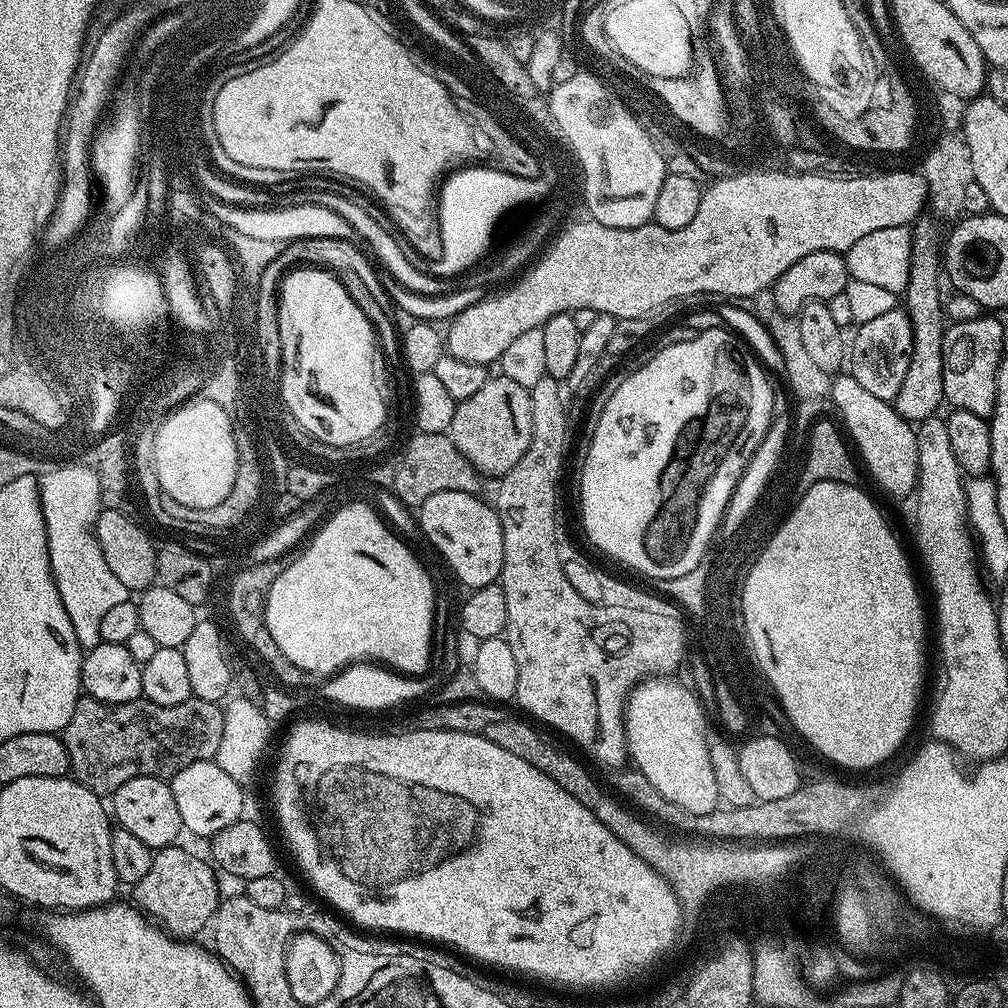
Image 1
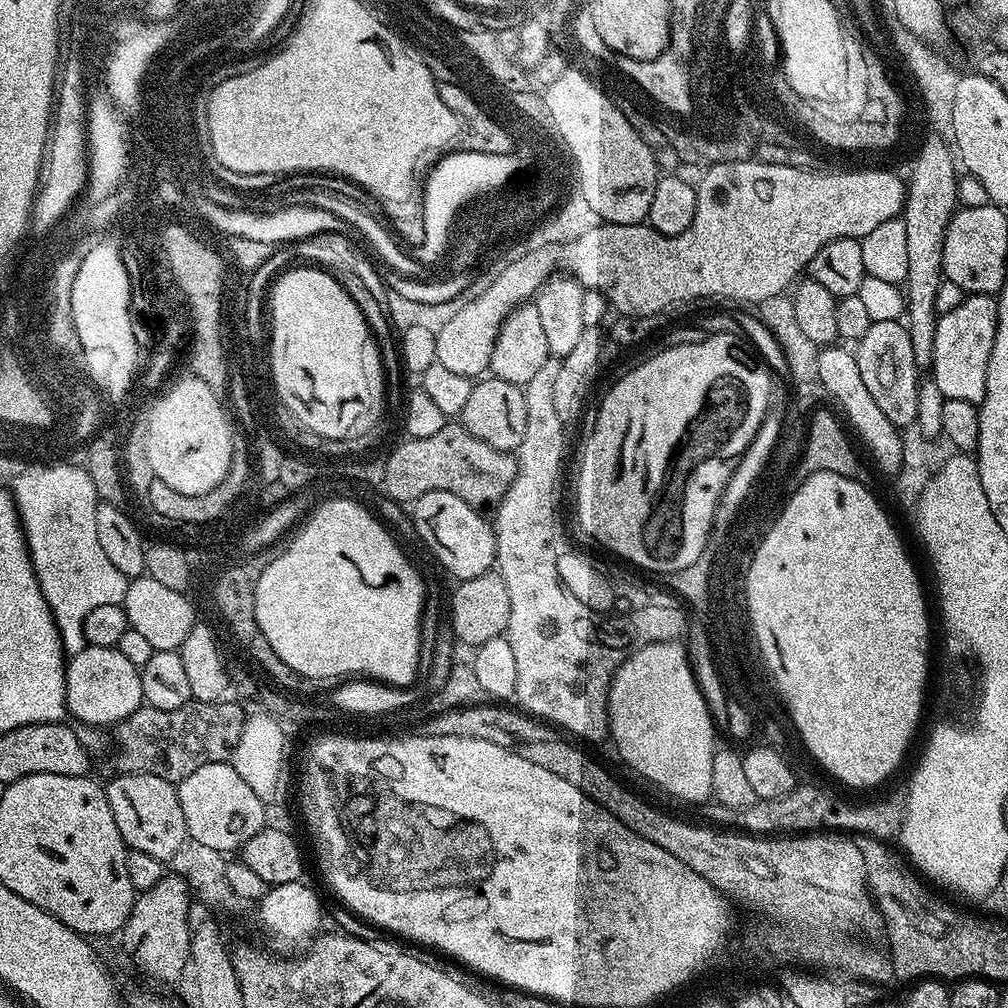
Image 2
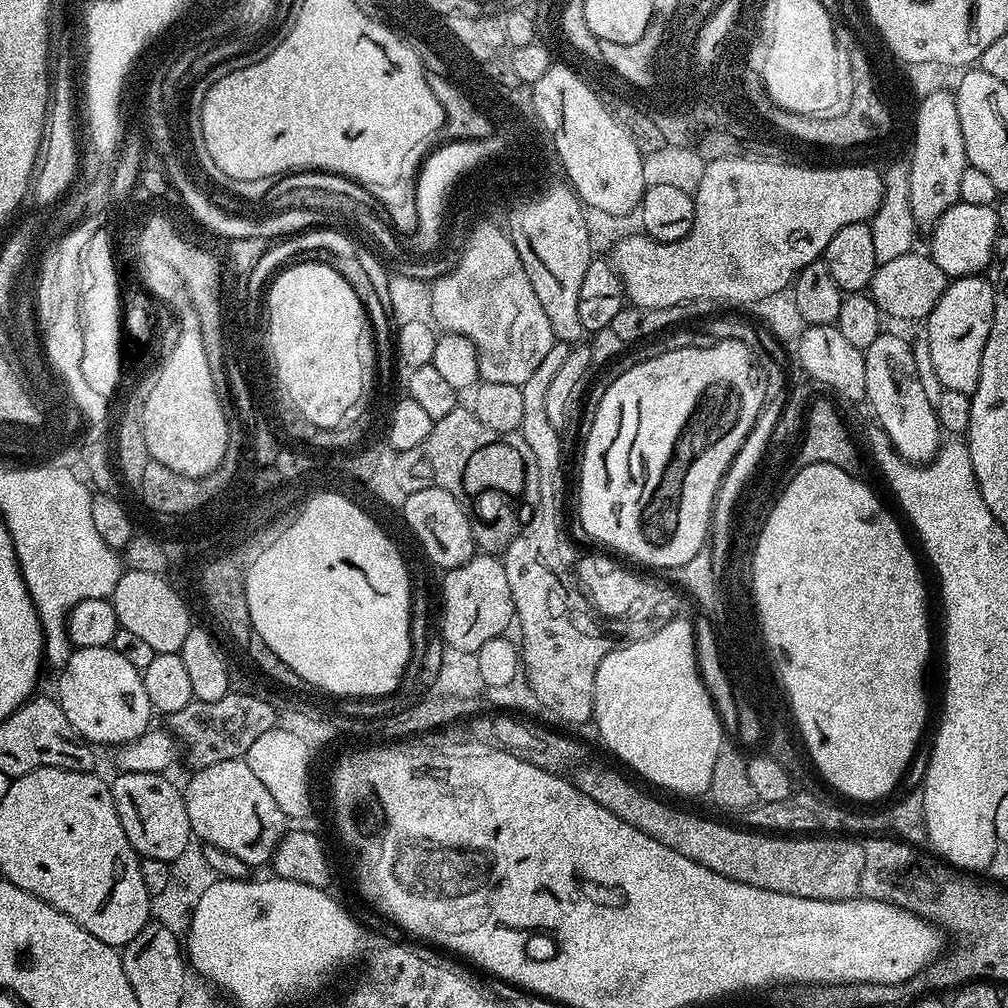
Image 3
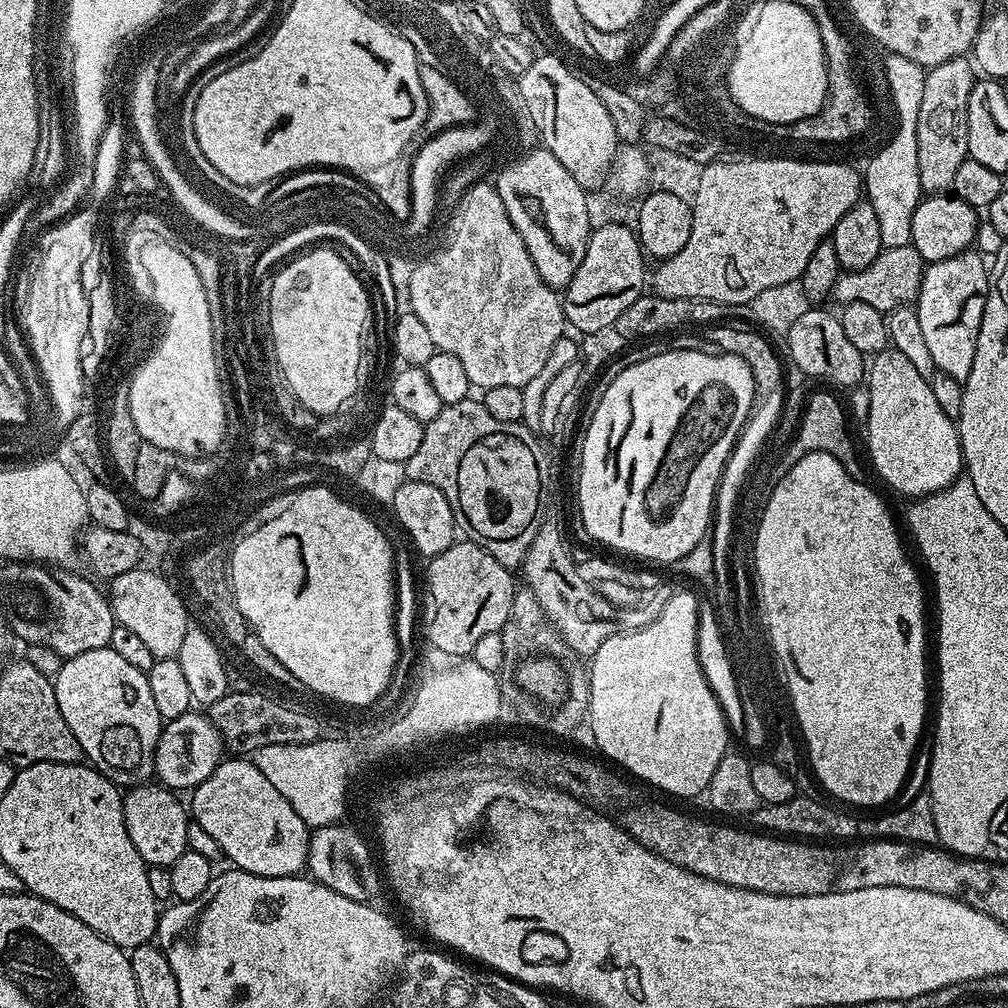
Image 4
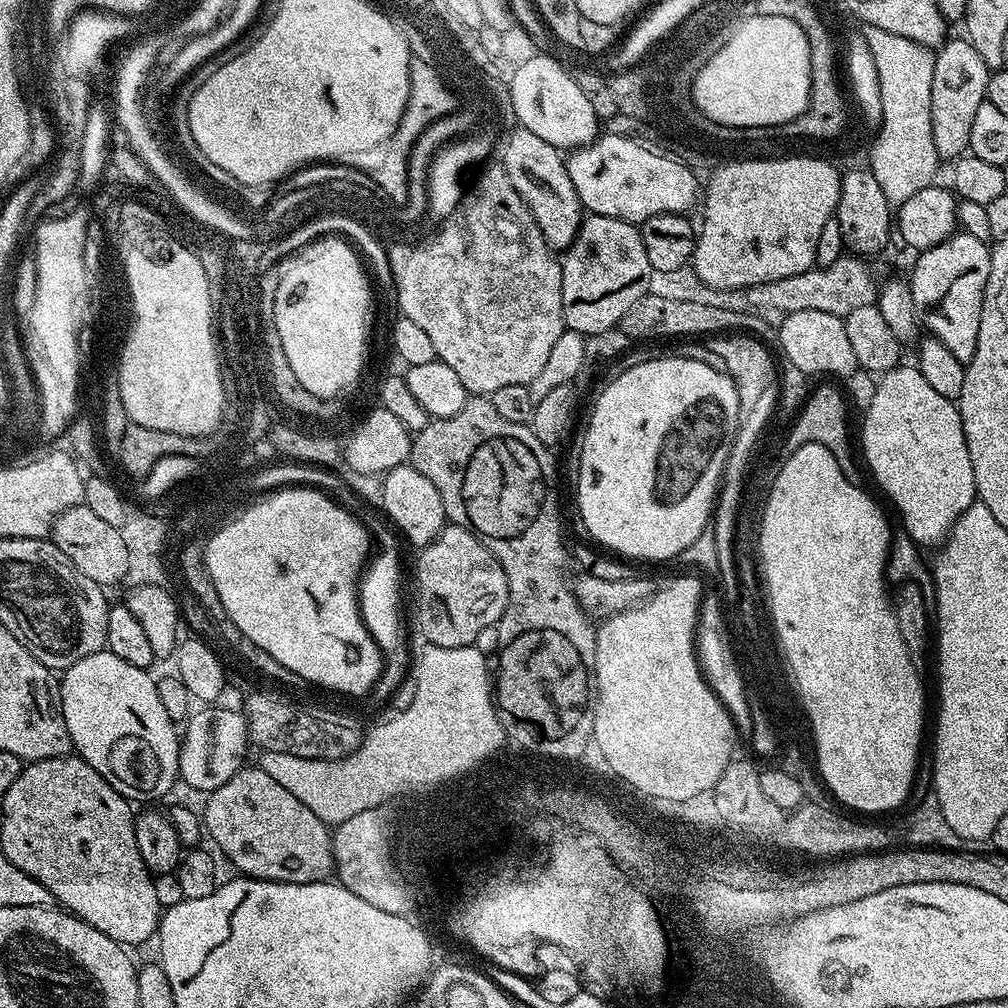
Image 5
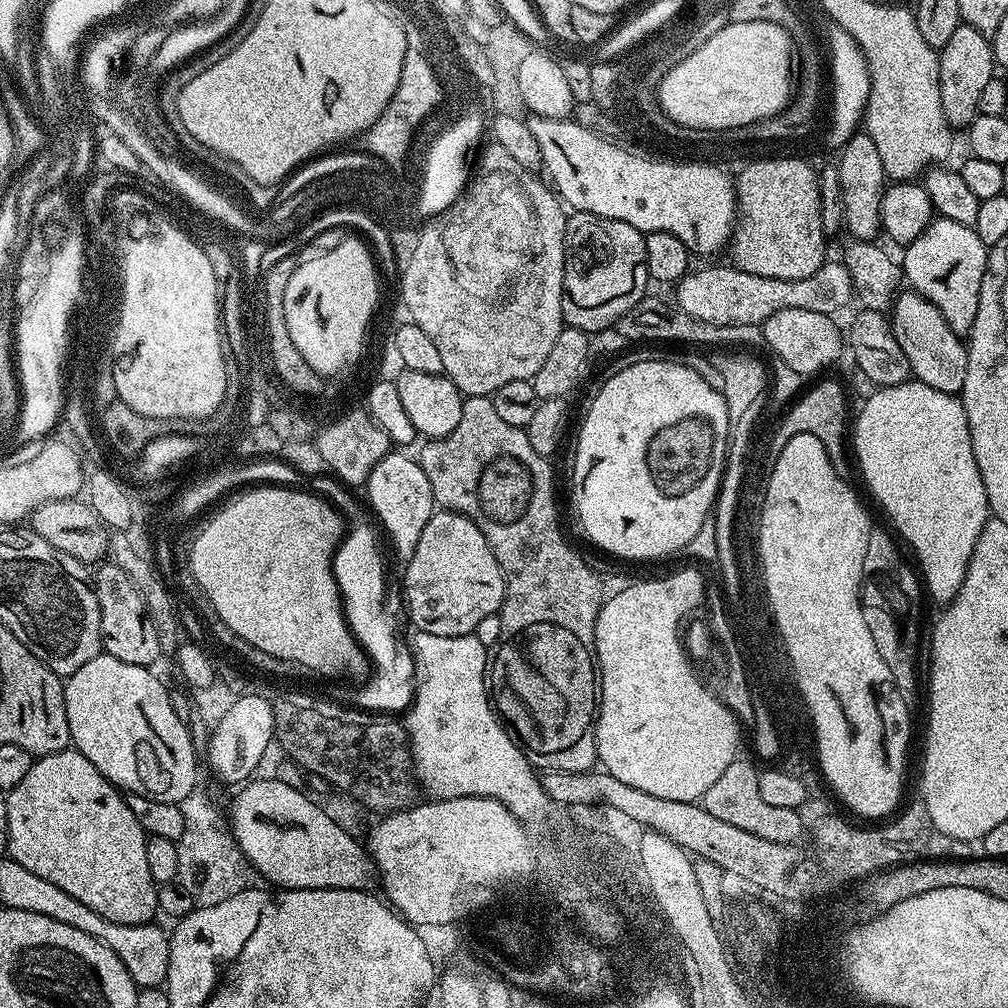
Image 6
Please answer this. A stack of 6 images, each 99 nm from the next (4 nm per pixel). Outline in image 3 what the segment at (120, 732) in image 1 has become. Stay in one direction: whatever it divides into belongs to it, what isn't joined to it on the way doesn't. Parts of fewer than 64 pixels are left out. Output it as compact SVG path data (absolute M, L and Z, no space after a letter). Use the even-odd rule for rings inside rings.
M230 690L222 698L218 698L218 702L202 702L193 698L186 706L182 706L182 710L167 717L167 727L182 745L186 756L188 752L188 760L193 764L193 769L199 770L218 762L247 757L254 741L266 734L268 725L272 723L272 712L250 696Z

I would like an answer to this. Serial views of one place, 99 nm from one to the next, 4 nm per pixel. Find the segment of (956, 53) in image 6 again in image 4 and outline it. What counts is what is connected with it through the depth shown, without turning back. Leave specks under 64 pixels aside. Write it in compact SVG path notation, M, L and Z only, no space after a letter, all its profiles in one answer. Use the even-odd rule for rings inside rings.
M967 59L942 62L927 69L922 86L922 106L918 106L918 178L924 194L944 194L954 182L958 166L968 154L968 107L970 90L978 79Z

